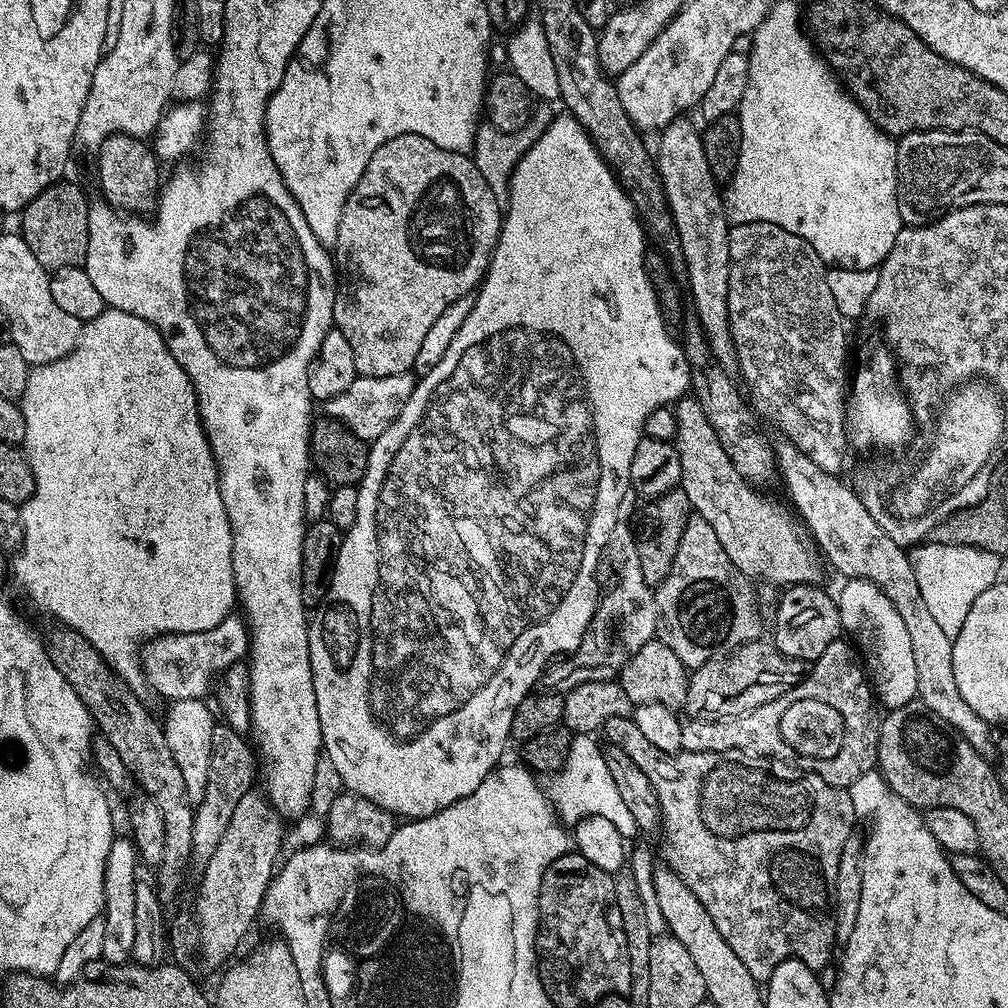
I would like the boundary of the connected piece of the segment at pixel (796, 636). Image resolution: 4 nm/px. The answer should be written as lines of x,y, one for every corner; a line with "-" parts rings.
793,584
780,600
780,626
776,630
774,643
782,655
792,660
814,662
830,646
830,642
841,639
842,627
837,601
816,584

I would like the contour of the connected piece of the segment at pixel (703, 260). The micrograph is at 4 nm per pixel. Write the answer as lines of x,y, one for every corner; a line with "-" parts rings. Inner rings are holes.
677,115
669,121
667,126
659,133
660,152
655,157
656,168
663,178
664,189
667,192
668,205
672,211
672,220
676,236
680,238
680,248
684,251
684,260
688,266
688,282
692,286
692,300
696,303
698,323
704,329
709,340
717,345
727,345
732,339
728,329
728,265
730,264
730,246
728,245
728,230
730,221
722,188
718,185
718,177
711,170
710,162
703,149
701,129
696,129
692,120
687,120
687,115

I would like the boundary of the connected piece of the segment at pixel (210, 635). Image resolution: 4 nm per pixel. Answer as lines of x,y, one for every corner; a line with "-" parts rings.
233,614
225,618
214,630
205,632
166,632
156,634
143,641
144,649
140,652
140,672
144,680
160,696
165,696
165,701
174,700
198,700
205,697
208,688
208,677
214,672
224,668
231,669
245,659
248,655
250,637
245,624
239,615

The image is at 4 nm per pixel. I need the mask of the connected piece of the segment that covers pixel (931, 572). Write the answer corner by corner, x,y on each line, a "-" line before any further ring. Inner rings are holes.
924,542
911,553
914,572
926,605
944,632
959,632
962,622
966,622
966,616
970,614
970,608
974,606
974,602
978,602
982,590
1001,579
999,559
1001,557
995,551
975,544

